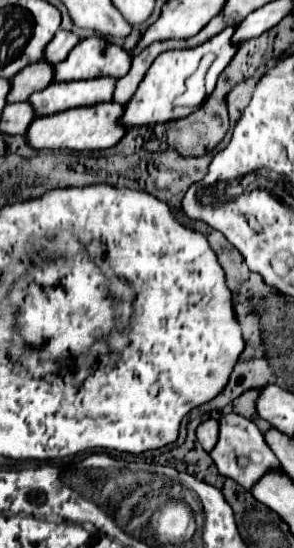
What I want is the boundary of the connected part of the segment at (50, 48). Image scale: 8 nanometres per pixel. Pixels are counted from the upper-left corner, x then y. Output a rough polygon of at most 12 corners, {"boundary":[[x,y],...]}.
{"boundary":[[58,30],[44,48],[44,62],[66,60],[78,36]]}

